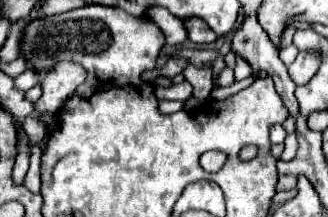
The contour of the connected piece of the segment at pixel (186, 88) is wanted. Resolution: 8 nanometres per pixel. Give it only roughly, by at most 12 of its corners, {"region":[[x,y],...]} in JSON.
{"region":[[190,82],[172,84],[170,88],[158,88],[160,100],[182,100],[192,98]]}

